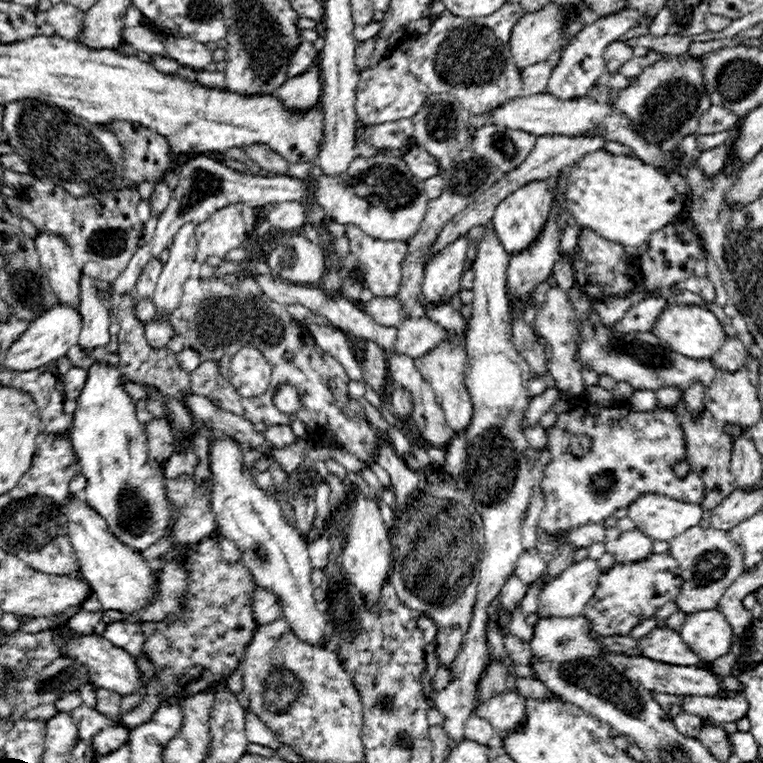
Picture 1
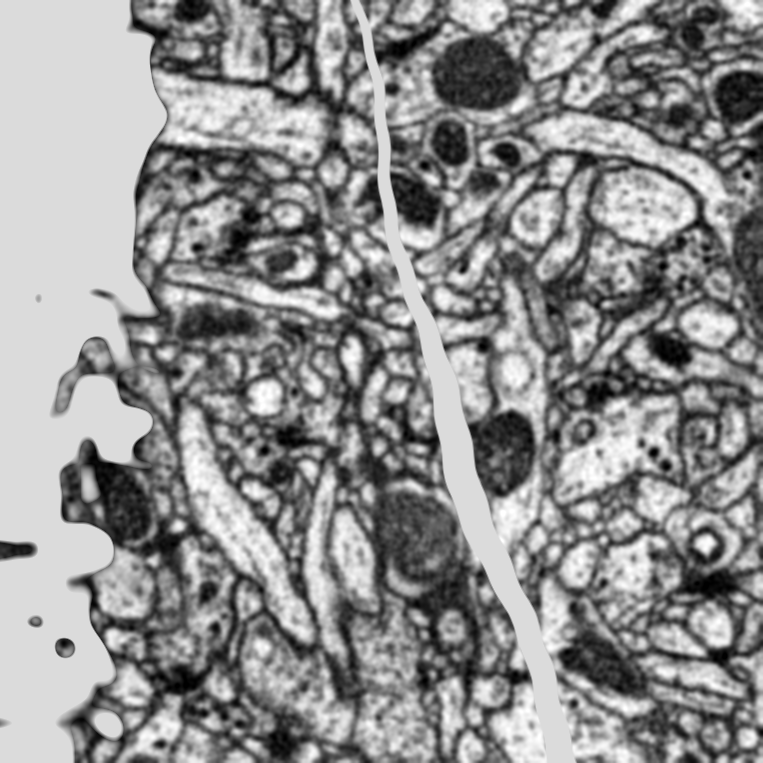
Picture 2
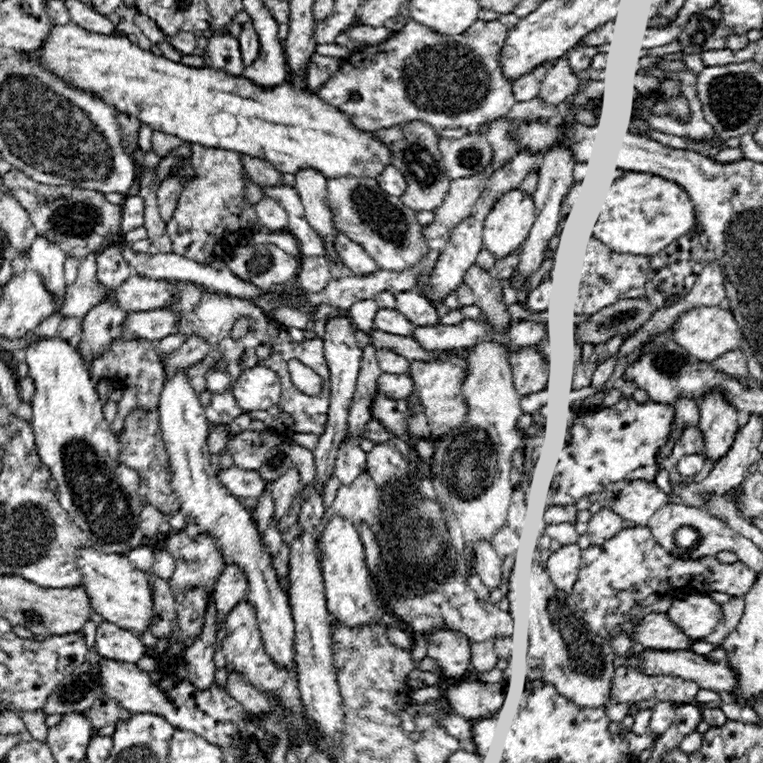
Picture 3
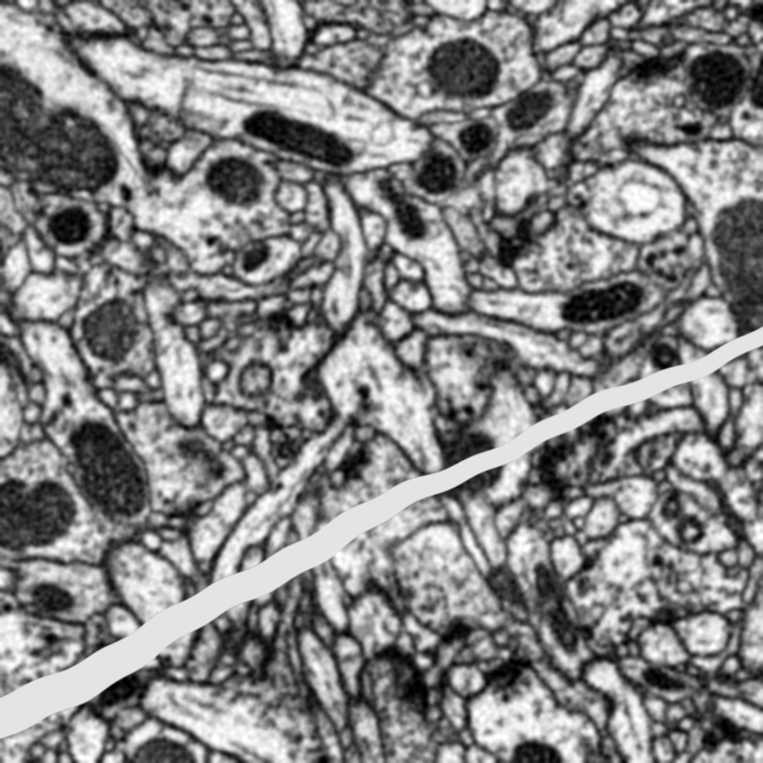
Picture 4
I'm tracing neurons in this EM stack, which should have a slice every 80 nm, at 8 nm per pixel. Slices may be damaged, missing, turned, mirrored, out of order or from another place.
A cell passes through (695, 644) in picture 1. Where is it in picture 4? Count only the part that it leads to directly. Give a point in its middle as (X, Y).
(704, 633)

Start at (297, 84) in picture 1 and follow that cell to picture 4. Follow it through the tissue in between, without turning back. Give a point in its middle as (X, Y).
(284, 12)

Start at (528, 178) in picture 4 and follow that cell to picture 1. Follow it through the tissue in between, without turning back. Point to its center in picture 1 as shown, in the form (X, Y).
(518, 219)

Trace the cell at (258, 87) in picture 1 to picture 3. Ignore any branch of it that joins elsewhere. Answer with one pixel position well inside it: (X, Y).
(223, 1)

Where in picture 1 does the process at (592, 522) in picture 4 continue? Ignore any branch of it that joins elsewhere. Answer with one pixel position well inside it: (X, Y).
(633, 547)

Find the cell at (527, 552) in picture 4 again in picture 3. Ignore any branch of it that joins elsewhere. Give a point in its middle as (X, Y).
(560, 647)

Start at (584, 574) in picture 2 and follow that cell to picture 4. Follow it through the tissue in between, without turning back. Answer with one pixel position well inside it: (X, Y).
(567, 554)

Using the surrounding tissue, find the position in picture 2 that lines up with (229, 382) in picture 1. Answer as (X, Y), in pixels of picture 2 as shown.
(207, 381)

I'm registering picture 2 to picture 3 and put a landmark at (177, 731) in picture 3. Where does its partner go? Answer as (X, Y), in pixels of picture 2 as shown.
(189, 734)

